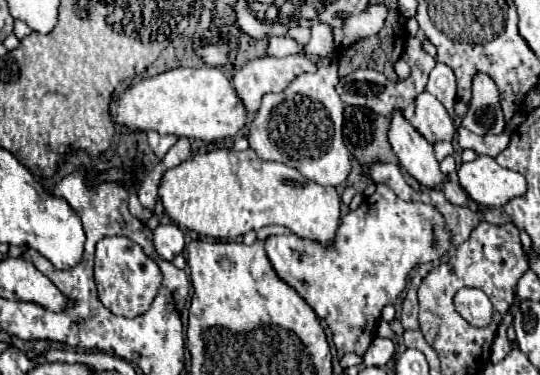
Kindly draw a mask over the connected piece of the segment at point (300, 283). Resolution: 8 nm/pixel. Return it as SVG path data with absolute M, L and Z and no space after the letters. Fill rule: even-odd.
M377 184L375 194L367 196L357 210L341 220L331 244L319 244L295 234L265 240L265 252L275 272L327 322L339 356L345 352L363 356L377 334L377 322L385 302L397 302L397 296L407 286L409 272L419 262L437 262L449 248L451 234L443 216L429 204L401 200L385 184ZM431 240L437 240L437 244L433 246ZM331 246L339 252L327 254Z

